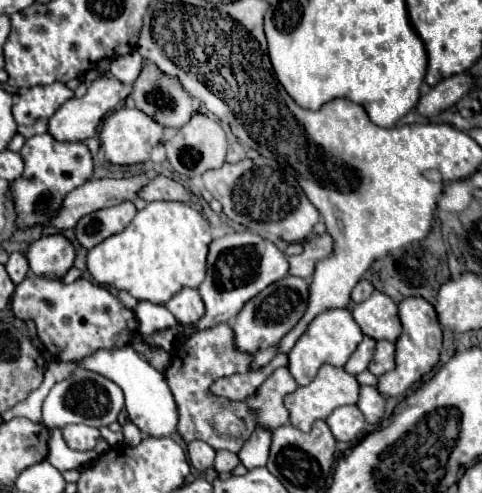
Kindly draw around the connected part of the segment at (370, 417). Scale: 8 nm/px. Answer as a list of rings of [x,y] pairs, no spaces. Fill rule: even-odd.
[[[360,385],[360,399],[358,409],[364,413],[366,421],[372,425],[378,425],[384,415],[384,397],[382,393],[372,385]]]

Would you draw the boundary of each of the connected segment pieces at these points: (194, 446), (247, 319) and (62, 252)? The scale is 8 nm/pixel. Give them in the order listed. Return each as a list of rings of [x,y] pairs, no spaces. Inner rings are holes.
[[[190,441],[188,443],[188,459],[198,471],[206,471],[208,467],[212,467],[214,455],[216,455],[216,451],[204,441]]]
[[[286,275],[284,279],[268,285],[268,289],[260,291],[252,301],[248,301],[242,311],[236,315],[232,331],[234,331],[234,347],[242,353],[254,355],[260,349],[268,349],[278,345],[278,341],[300,321],[308,303],[308,283],[300,277]]]
[[[42,235],[28,249],[28,263],[38,277],[64,277],[74,265],[74,247],[62,235]]]

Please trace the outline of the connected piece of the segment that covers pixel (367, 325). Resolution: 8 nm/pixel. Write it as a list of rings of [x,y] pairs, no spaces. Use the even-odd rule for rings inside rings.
[[[374,291],[366,301],[358,303],[352,309],[352,315],[362,333],[376,341],[386,339],[394,343],[402,331],[396,303],[380,291]]]

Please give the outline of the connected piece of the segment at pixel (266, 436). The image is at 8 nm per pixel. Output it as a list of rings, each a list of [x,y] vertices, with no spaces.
[[[258,425],[252,435],[244,441],[242,449],[238,451],[238,457],[242,461],[242,465],[246,469],[254,469],[254,467],[262,467],[268,461],[268,451],[270,451],[270,443],[272,443],[272,435],[266,427]]]

